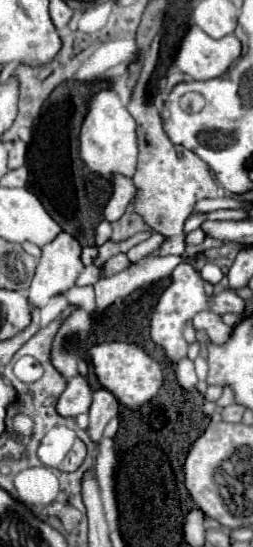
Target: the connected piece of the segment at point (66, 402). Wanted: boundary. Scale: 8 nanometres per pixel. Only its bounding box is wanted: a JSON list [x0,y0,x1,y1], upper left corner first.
[57,374,91,416]

